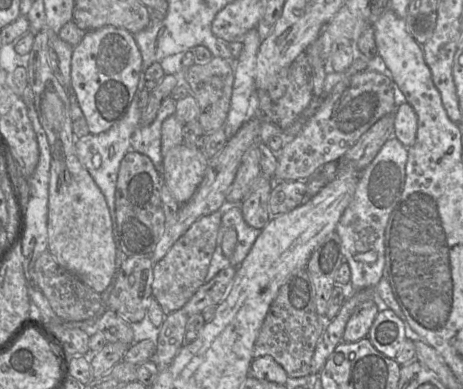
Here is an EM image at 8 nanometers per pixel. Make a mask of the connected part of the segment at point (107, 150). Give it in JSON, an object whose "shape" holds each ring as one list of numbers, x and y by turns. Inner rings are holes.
{"shape":[[136,92,130,109,111,128,100,134,89,133,75,139,77,156,104,195,111,213,112,223,115,218,115,190,120,162,130,149,133,150,131,148,131,135,139,126,140,117]]}

